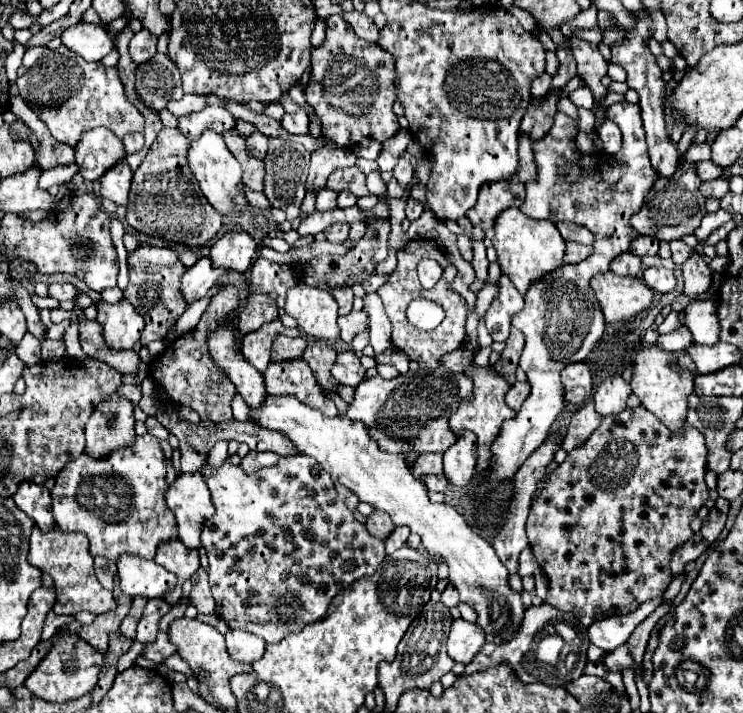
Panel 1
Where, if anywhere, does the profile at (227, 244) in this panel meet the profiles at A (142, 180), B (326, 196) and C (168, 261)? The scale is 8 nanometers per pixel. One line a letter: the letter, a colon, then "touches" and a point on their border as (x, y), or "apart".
A: touches (217, 239)
B: apart
C: apart

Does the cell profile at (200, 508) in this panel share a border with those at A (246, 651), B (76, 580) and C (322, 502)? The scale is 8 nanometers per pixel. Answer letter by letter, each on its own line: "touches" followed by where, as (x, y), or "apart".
A: apart
B: apart
C: touches (213, 504)

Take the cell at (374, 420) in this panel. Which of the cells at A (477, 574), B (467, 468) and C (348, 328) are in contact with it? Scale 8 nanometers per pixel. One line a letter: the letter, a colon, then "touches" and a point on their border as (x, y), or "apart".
A: touches (372, 436)
B: touches (451, 445)
C: apart

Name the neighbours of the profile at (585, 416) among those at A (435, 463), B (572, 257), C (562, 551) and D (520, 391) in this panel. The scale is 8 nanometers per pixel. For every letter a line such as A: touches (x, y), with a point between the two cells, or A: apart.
A: apart
B: apart
C: touches (586, 438)
D: apart

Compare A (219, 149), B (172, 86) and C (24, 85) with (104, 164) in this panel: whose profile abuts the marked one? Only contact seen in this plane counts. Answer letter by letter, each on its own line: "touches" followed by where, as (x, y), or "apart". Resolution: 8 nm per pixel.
A: apart
B: apart
C: touches (97, 127)

